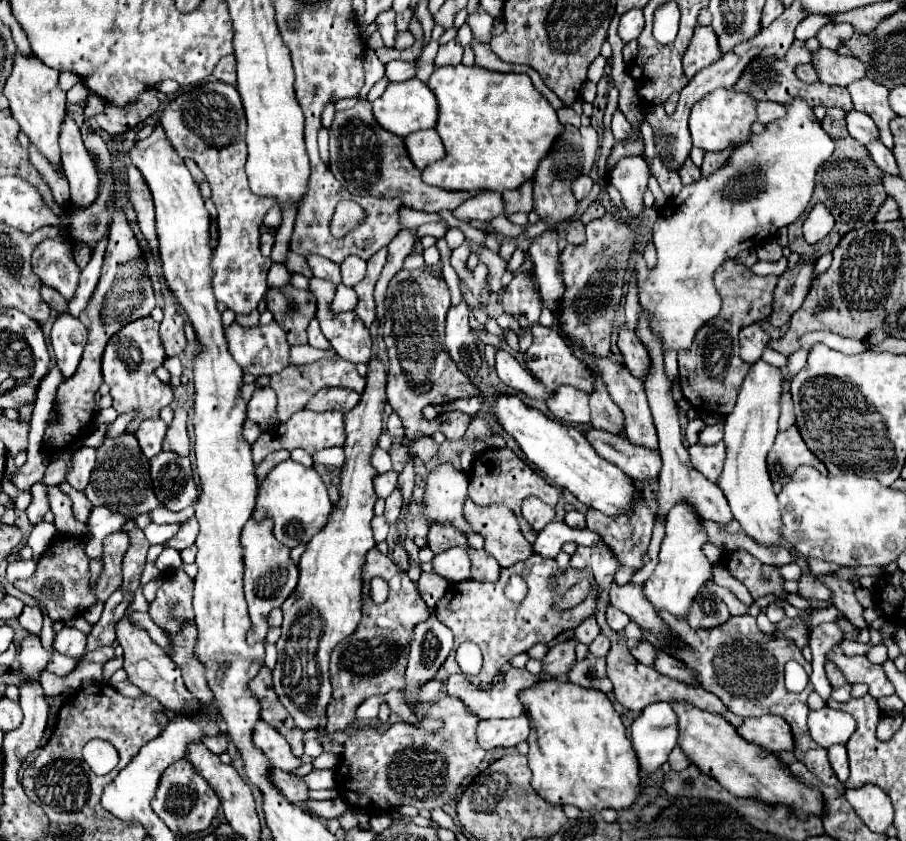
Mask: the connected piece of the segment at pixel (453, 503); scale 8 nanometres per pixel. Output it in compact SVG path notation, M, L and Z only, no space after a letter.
M440 464L428 476L426 498L424 498L424 518L430 526L450 522L460 532L468 536L470 546L482 548L484 540L480 534L472 532L462 516L462 502L468 494L468 480L464 472L452 468L452 464Z

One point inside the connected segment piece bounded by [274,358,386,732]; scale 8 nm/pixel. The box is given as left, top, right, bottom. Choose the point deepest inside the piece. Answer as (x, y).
(325, 607)

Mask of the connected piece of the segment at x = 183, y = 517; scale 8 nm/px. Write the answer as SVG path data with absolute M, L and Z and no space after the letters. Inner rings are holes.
M190 506L182 512L172 512L172 510L160 510L158 508L158 510L152 510L150 516L152 516L152 522L156 522L156 524L182 524L182 522L186 522L194 516L194 508Z

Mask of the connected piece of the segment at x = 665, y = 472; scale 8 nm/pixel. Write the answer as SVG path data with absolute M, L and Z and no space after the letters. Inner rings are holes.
M642 312L640 320L638 320L636 334L638 334L638 338L642 338L642 342L650 350L650 358L652 358L650 376L646 378L644 386L646 386L650 410L652 410L652 416L654 416L654 424L656 424L656 430L658 430L660 454L662 454L662 470L660 470L660 476L658 476L658 494L656 494L656 502L658 502L658 514L656 516L660 518L662 524L666 524L666 514L678 502L686 502L686 506L690 506L700 518L712 520L716 524L726 524L732 518L732 512L730 512L730 506L728 506L724 494L720 492L720 488L714 482L710 482L708 478L702 478L702 474L698 474L690 466L690 454L688 454L688 448L682 444L682 434L680 434L680 426L678 426L678 406L676 406L676 402L672 398L672 392L670 392L672 384L664 374L662 348L658 344L658 338L654 338L646 318L648 316Z

